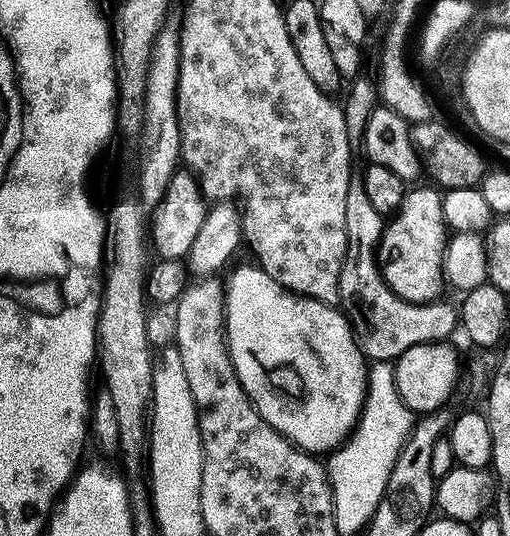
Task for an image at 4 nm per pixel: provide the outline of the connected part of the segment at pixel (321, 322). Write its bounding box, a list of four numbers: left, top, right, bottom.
[224,265,368,457]

